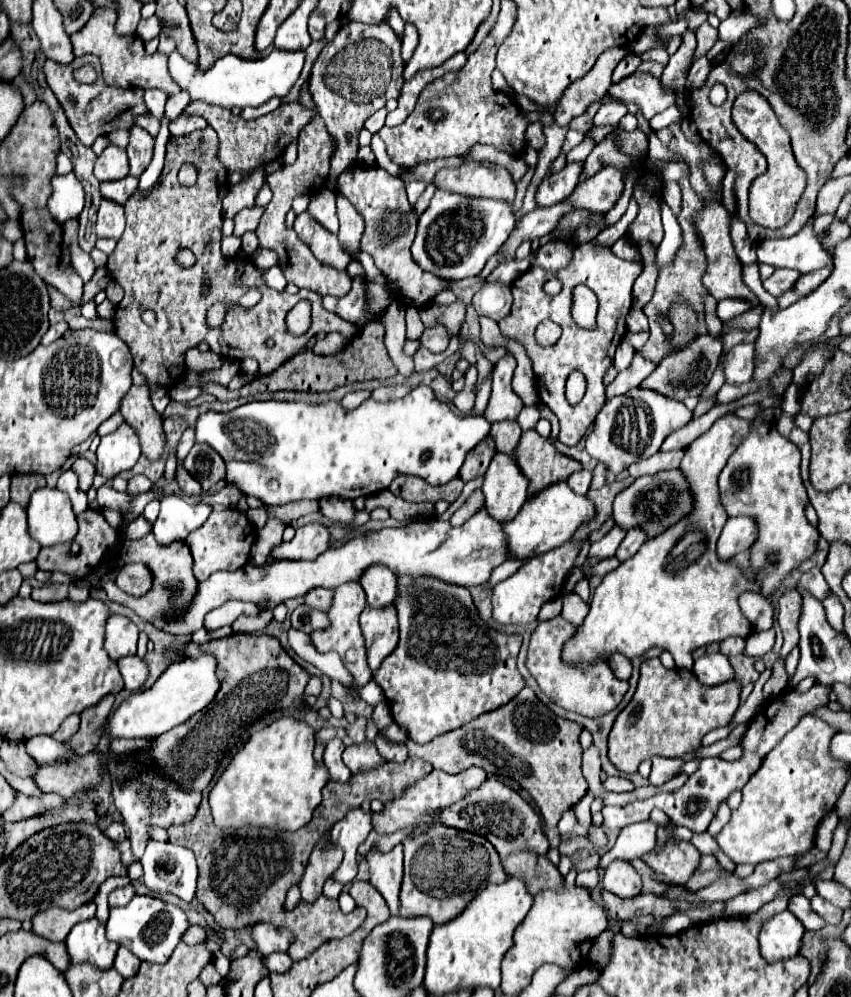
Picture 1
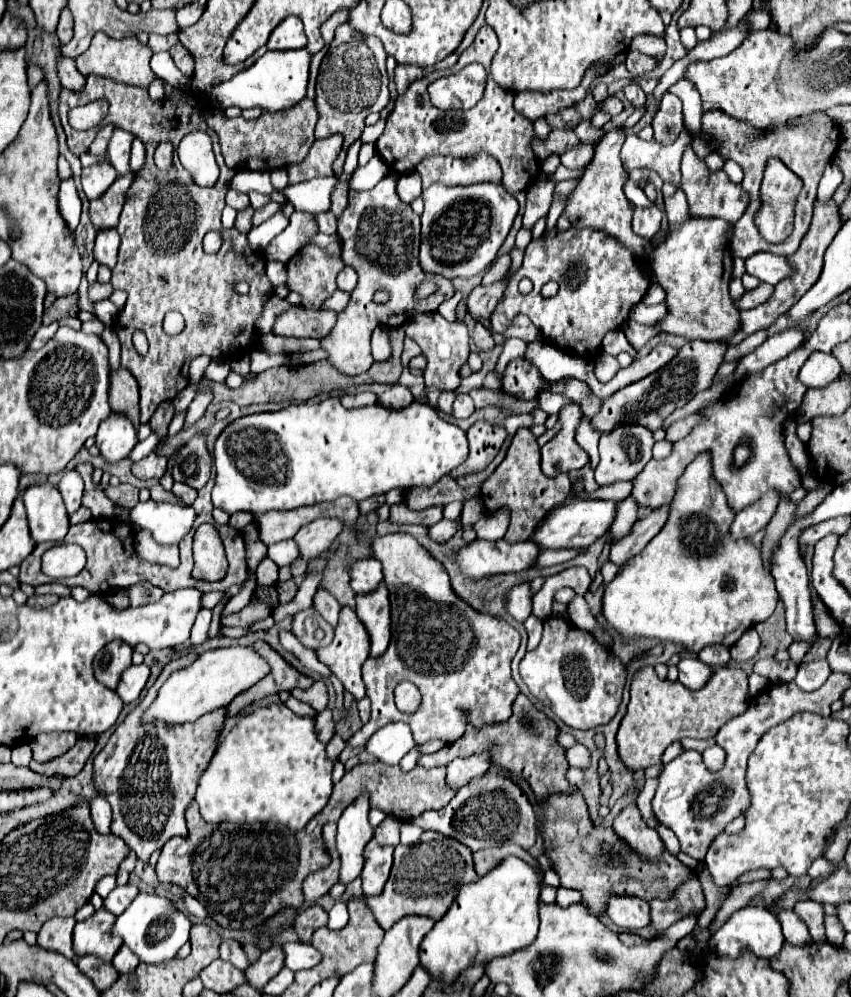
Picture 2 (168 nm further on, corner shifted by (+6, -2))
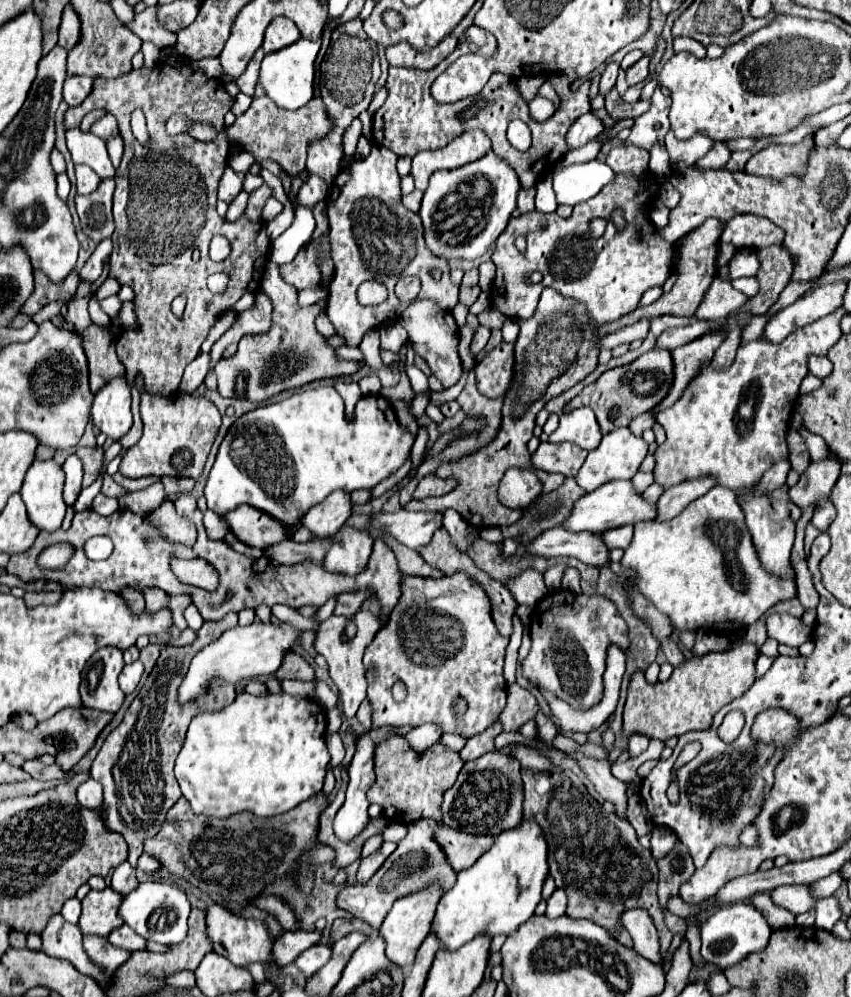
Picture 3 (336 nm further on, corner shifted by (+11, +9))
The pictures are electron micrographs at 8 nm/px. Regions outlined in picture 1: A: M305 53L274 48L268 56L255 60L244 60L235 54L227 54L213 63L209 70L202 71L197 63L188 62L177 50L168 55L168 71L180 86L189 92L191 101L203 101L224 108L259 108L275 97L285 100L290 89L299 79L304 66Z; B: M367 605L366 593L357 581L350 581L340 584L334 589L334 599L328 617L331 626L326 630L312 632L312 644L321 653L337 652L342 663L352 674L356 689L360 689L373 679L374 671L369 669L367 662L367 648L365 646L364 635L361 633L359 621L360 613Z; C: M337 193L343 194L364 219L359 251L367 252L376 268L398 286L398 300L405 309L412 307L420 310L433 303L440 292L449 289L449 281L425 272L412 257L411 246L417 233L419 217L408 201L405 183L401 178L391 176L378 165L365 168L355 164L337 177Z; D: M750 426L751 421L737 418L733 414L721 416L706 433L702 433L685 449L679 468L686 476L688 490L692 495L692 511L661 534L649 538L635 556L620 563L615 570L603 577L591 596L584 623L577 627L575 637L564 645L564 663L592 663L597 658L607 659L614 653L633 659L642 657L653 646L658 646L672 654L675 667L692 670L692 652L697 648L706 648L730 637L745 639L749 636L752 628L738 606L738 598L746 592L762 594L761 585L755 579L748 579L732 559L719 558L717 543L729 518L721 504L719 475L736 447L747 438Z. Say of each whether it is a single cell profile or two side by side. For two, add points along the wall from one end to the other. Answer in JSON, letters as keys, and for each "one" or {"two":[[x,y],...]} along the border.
{"A":"one","B":"one","C":"one","D":"one"}

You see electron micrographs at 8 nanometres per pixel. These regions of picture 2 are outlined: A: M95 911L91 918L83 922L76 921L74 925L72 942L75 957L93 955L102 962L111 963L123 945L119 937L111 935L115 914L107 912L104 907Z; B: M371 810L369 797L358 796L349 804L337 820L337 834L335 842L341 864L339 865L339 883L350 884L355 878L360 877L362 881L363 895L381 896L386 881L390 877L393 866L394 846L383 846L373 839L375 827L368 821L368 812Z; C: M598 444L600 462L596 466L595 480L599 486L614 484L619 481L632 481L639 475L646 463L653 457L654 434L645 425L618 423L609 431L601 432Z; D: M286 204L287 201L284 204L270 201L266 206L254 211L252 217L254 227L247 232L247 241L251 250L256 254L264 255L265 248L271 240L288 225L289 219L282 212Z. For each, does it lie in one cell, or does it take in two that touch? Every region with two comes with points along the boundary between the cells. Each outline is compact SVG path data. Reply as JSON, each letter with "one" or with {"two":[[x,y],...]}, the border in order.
{"A":"one","B":{"two":[[373,839],[362,850],[364,860],[359,873],[360,876]]},"C":"one","D":{"two":[[281,211],[276,211],[268,219],[254,226]]}}

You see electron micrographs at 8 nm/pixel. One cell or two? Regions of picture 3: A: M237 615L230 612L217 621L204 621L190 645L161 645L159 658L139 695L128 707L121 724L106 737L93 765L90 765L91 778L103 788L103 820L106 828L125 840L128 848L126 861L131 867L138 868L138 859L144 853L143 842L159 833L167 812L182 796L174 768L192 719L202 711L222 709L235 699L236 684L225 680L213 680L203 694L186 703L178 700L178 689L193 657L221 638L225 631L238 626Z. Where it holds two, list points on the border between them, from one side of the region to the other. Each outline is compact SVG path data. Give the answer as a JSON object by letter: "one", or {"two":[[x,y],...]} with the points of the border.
{"A":"one"}

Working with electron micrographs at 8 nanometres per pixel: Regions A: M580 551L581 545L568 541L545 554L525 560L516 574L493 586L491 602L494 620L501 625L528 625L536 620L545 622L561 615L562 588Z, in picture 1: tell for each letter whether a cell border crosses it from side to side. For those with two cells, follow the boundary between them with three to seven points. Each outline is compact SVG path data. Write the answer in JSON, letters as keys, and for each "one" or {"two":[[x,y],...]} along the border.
{"A":{"two":[[561,596],[558,595],[548,599],[537,612],[537,619]]}}

